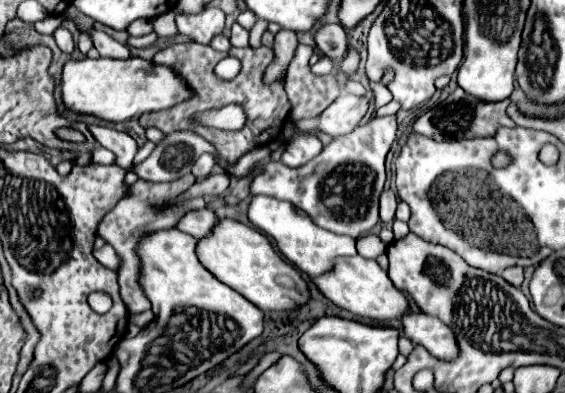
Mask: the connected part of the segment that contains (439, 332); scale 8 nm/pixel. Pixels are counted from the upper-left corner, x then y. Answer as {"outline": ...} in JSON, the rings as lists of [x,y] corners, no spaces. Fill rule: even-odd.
{"outline":[[[412,312],[402,320],[404,334],[414,342],[424,346],[432,356],[440,360],[456,360],[460,356],[460,346],[456,334],[450,326],[444,326],[438,318],[424,312]]]}

